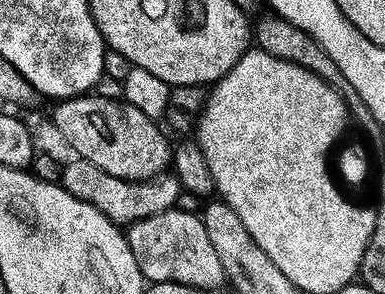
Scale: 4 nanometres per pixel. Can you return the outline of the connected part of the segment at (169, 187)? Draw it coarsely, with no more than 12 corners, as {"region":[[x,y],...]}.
{"region":[[72,157],[61,184],[116,224],[176,209],[174,173],[130,182]]}

